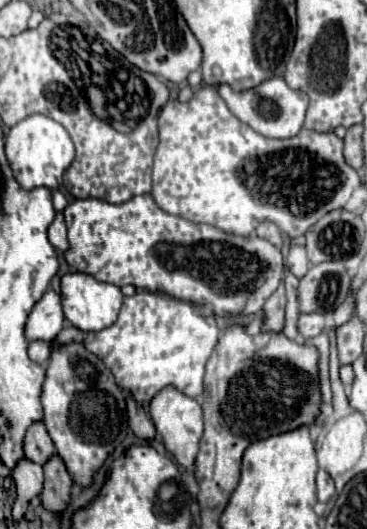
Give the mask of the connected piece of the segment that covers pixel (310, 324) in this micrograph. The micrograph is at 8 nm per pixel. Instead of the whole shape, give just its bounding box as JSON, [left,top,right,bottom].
[298,313,324,339]

